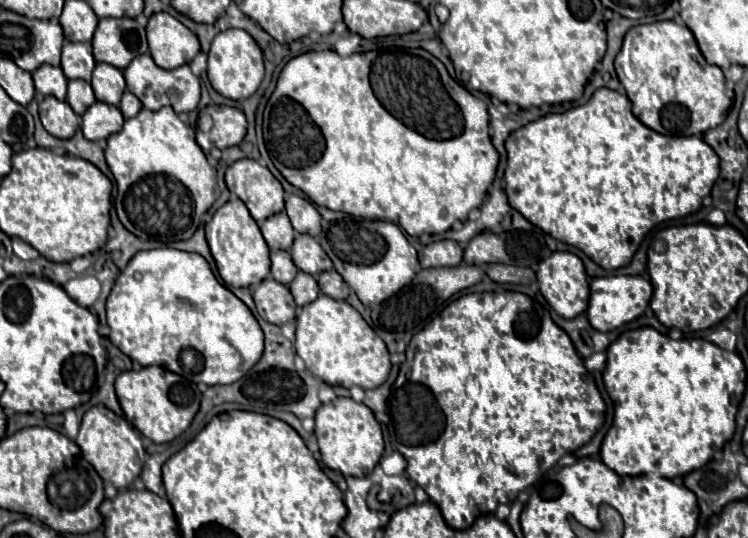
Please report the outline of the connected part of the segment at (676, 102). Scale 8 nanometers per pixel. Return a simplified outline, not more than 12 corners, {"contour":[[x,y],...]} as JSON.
{"contour":[[674,20],[634,26],[616,74],[666,136],[716,128],[724,74]]}

